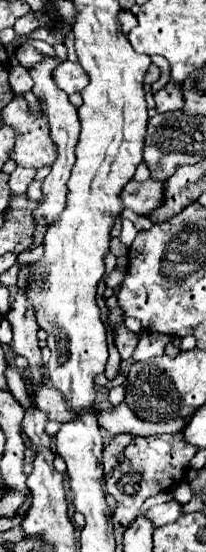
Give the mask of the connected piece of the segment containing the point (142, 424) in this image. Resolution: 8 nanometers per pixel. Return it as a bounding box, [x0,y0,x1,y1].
[97,403,187,437]

